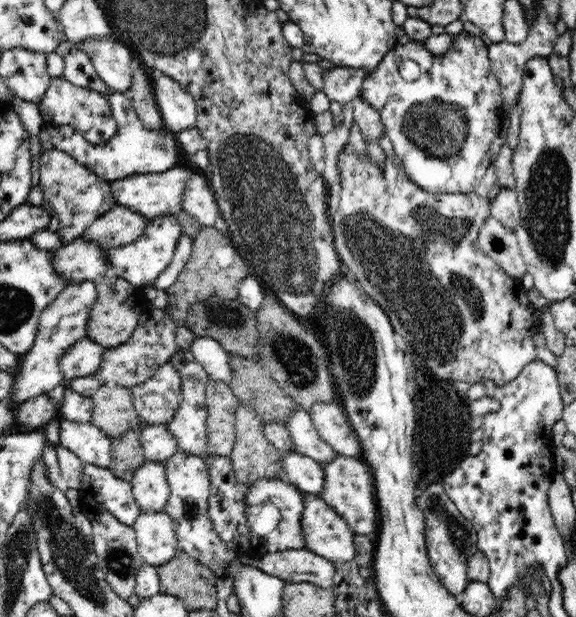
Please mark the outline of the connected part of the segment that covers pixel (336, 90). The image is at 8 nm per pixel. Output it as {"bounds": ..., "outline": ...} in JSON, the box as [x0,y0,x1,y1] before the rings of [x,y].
{"bounds":[323,67,368,104],"outline":[[[335,67],[324,71],[323,92],[340,104],[352,101],[356,95],[361,95],[363,81],[368,71],[354,67]]]}

